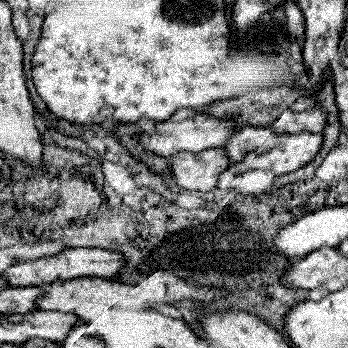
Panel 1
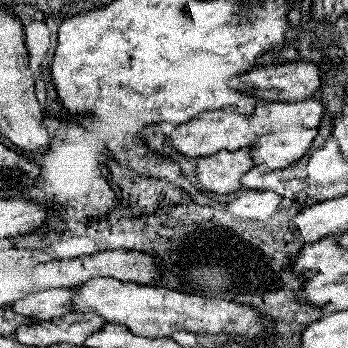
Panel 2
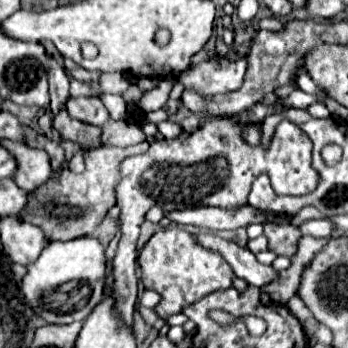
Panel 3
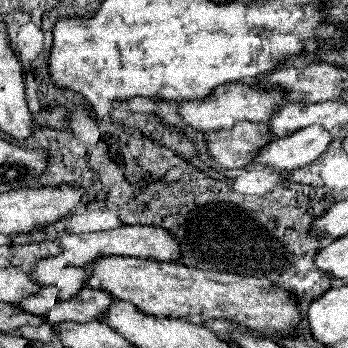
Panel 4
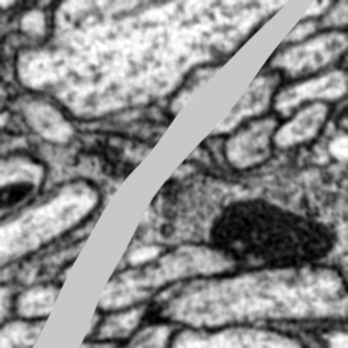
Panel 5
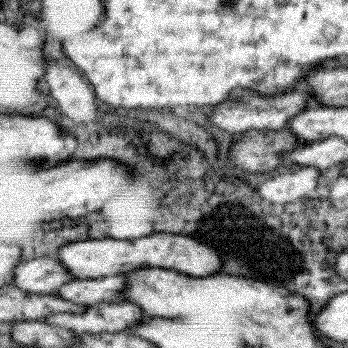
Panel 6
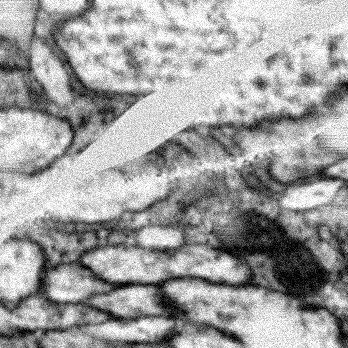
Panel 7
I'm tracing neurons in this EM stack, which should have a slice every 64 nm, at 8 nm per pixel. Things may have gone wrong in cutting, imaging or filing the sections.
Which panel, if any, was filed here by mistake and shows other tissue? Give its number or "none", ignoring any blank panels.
3

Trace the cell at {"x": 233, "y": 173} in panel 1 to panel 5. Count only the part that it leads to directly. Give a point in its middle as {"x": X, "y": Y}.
{"x": 302, "y": 128}

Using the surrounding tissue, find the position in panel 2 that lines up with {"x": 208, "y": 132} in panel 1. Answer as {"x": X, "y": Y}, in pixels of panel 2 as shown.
{"x": 221, "y": 135}

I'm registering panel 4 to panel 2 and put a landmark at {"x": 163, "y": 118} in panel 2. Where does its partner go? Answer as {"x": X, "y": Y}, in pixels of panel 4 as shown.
{"x": 161, "y": 95}

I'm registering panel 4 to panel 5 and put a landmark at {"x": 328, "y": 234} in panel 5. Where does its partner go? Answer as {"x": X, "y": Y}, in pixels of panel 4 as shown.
{"x": 298, "y": 250}

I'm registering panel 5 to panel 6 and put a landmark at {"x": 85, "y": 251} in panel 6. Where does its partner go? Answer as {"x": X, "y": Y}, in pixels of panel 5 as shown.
{"x": 124, "y": 282}

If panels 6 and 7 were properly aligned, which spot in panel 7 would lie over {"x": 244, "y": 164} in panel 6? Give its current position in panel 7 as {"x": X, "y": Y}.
{"x": 263, "y": 179}

